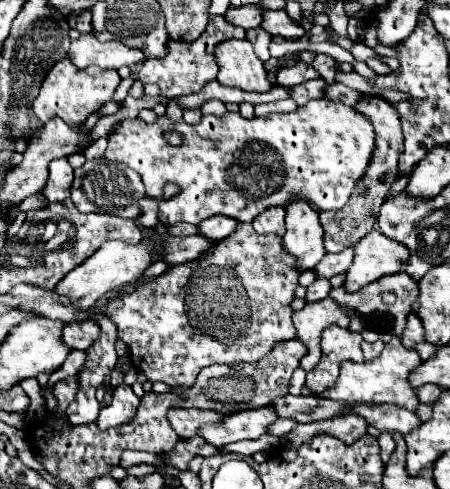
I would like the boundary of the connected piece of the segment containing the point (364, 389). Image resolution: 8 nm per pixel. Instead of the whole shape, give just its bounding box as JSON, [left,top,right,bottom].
[321,337,423,411]

